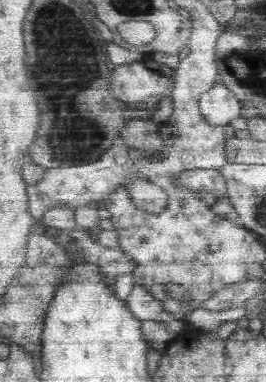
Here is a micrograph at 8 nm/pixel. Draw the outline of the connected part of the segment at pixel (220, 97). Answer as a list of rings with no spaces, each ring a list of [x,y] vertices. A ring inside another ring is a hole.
[[[222,80],[215,82],[200,98],[201,112],[215,125],[228,125],[240,116],[241,108],[241,100]]]

